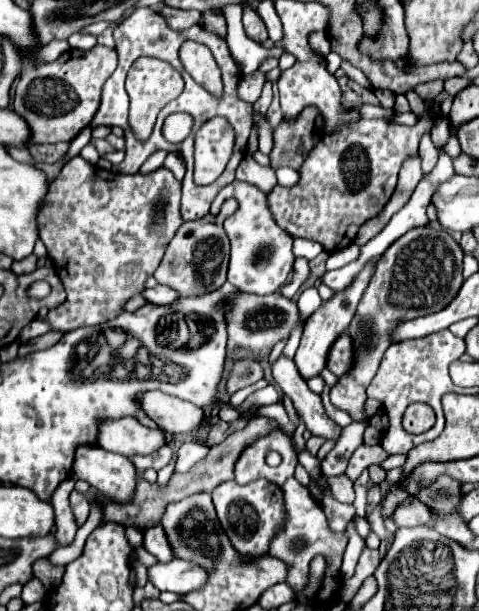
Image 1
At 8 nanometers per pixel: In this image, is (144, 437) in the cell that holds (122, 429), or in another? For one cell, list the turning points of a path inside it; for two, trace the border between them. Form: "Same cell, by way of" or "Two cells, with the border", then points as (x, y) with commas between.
Same cell, by way of (129, 443)

